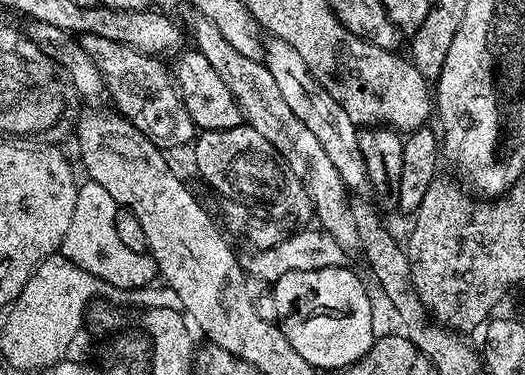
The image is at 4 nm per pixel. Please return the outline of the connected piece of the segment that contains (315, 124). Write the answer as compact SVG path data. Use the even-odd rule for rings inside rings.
M272 37L264 43L264 54L262 61L270 69L274 76L274 82L278 84L278 89L282 92L282 98L286 100L286 105L290 105L290 110L294 112L294 117L314 133L315 139L322 144L322 149L326 149L326 157L330 157L334 169L338 169L338 177L342 177L345 187L349 192L369 190L368 178L366 177L366 165L362 161L362 152L358 150L358 125L346 117L346 109L318 85L316 78L306 69L302 62L302 57L286 41Z

